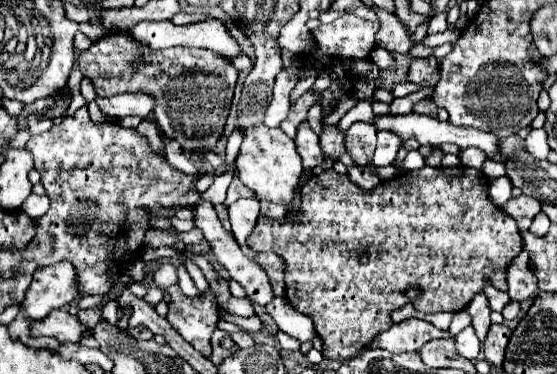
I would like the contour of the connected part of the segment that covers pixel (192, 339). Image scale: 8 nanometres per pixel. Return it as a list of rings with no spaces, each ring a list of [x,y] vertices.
[[[175,283],[167,289],[167,293],[171,295],[169,311],[165,315],[169,325],[203,357],[211,357],[209,339],[217,329],[221,309],[213,289],[207,289],[197,297],[185,297],[181,287]]]

